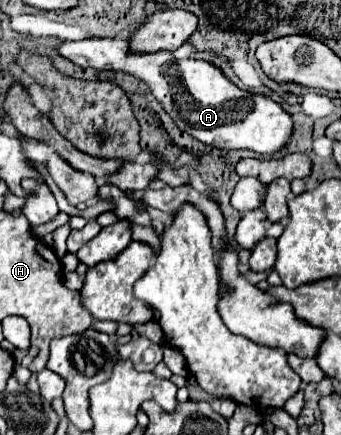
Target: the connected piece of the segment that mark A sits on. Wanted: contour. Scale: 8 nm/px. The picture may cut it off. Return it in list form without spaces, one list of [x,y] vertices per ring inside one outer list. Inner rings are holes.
[[[98,37],[62,41],[56,51],[78,67],[124,71],[146,81],[152,89],[152,95],[162,103],[174,123],[206,145],[218,149],[250,149],[262,155],[270,155],[280,151],[290,139],[292,119],[278,103],[258,93],[238,89],[230,79],[226,79],[226,75],[218,67],[208,61],[178,61],[172,57],[170,51],[132,55],[128,51],[128,41]]]

